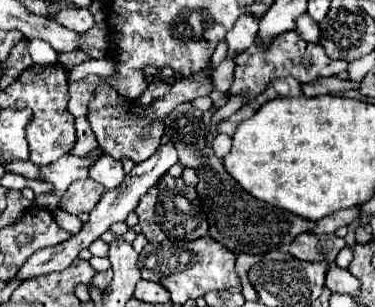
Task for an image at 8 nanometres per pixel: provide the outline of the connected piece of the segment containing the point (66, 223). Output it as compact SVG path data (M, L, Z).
M56 211L54 219L56 219L56 223L58 223L62 229L70 231L72 235L82 227L82 221L80 221L76 215L68 215L68 213L64 213L64 211Z

